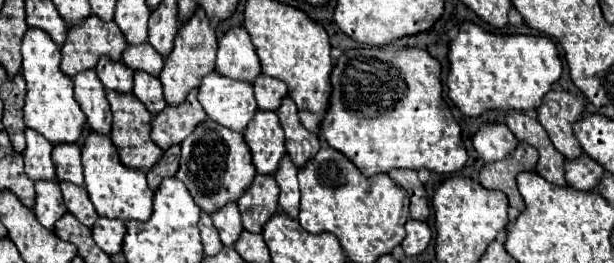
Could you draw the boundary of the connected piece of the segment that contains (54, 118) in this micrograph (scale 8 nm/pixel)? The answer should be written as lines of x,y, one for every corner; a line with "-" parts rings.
27,28
21,44
21,56
21,72
27,82
27,96
23,106
25,124
43,134
51,144
77,142
85,128
85,114
73,96
73,80
59,68
59,46
51,42
47,32
39,32
39,28

